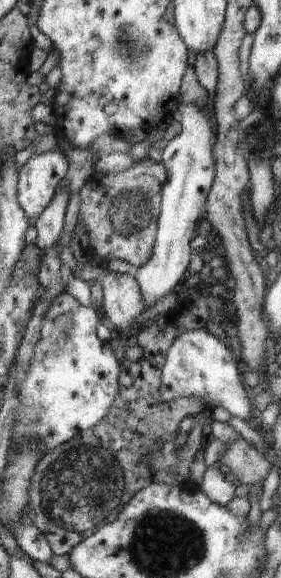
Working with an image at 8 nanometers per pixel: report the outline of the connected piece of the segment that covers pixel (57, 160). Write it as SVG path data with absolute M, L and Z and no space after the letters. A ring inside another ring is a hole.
M54 147L33 155L18 172L18 203L30 222L48 207L69 166L66 154Z

